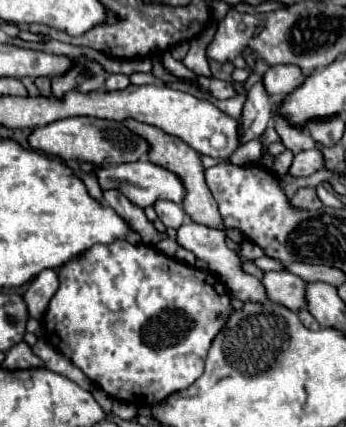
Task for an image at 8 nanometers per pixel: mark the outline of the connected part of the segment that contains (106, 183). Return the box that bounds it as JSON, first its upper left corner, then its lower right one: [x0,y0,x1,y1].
[96,160,186,208]

